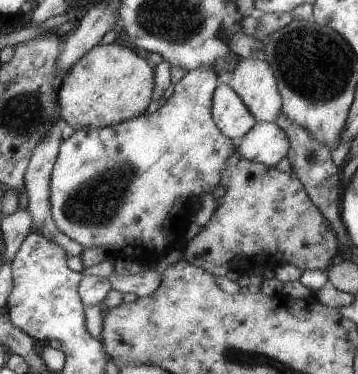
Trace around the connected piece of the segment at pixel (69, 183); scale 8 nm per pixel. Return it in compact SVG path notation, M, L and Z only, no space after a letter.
M197 67L193 71L184 71L181 79L175 83L172 95L168 99L163 99L155 112L148 114L145 111L130 120L119 121L115 125L100 128L76 128L67 139L61 140L49 176L49 207L55 227L84 248L100 247L115 259L134 259L142 265L149 264L152 260L156 262L167 251L176 248L183 241L187 224L184 210L189 204L189 199L191 197L200 198L205 193L213 193L215 187L219 186L219 179L223 175L223 163L234 150L235 142L219 131L210 114L211 97L219 82L217 73L211 67Z

